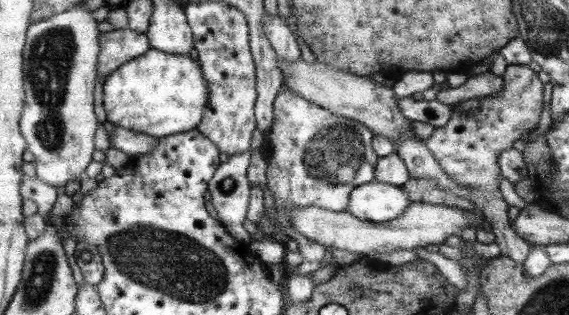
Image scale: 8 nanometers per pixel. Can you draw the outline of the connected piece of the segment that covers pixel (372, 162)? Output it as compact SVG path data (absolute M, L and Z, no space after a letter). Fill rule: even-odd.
M289 89L281 90L277 94L274 109L274 122L265 136L269 138L268 154L270 155L270 163L267 163L266 169L267 185L275 199L277 223L290 226L288 211L295 206L317 206L334 212L347 210L350 206L352 191L376 179L379 156L372 146L375 133L359 120L337 115Z

